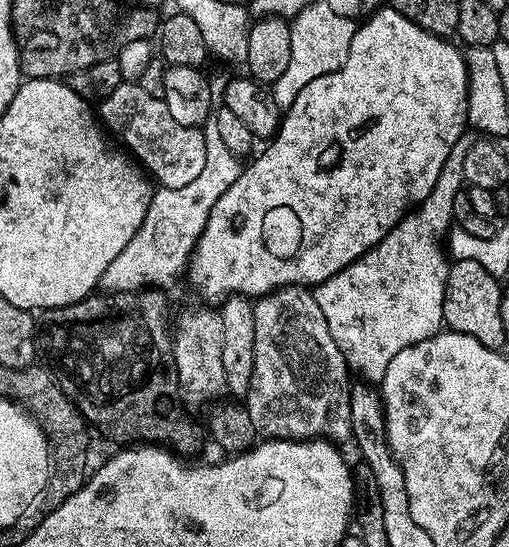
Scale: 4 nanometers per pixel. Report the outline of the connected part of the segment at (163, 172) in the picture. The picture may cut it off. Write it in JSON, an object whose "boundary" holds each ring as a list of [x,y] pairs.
{"boundary":[[[138,82],[120,83],[110,95],[99,101],[98,116],[111,135],[113,132],[128,143],[127,151],[147,169],[151,179],[159,187],[187,186],[194,182],[194,178],[198,178],[198,174],[202,174],[209,146],[209,141],[204,140],[203,131],[174,122],[174,118],[170,118],[170,110],[166,110],[163,98],[146,94],[146,90],[142,90]]]}

